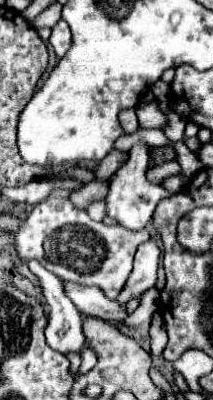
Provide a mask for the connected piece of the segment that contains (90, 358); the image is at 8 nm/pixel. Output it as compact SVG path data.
M83 350L81 352L81 366L79 366L79 370L77 370L77 376L81 376L81 374L87 374L93 366L95 366L95 362L97 362L97 358L95 358L95 352L93 350Z

